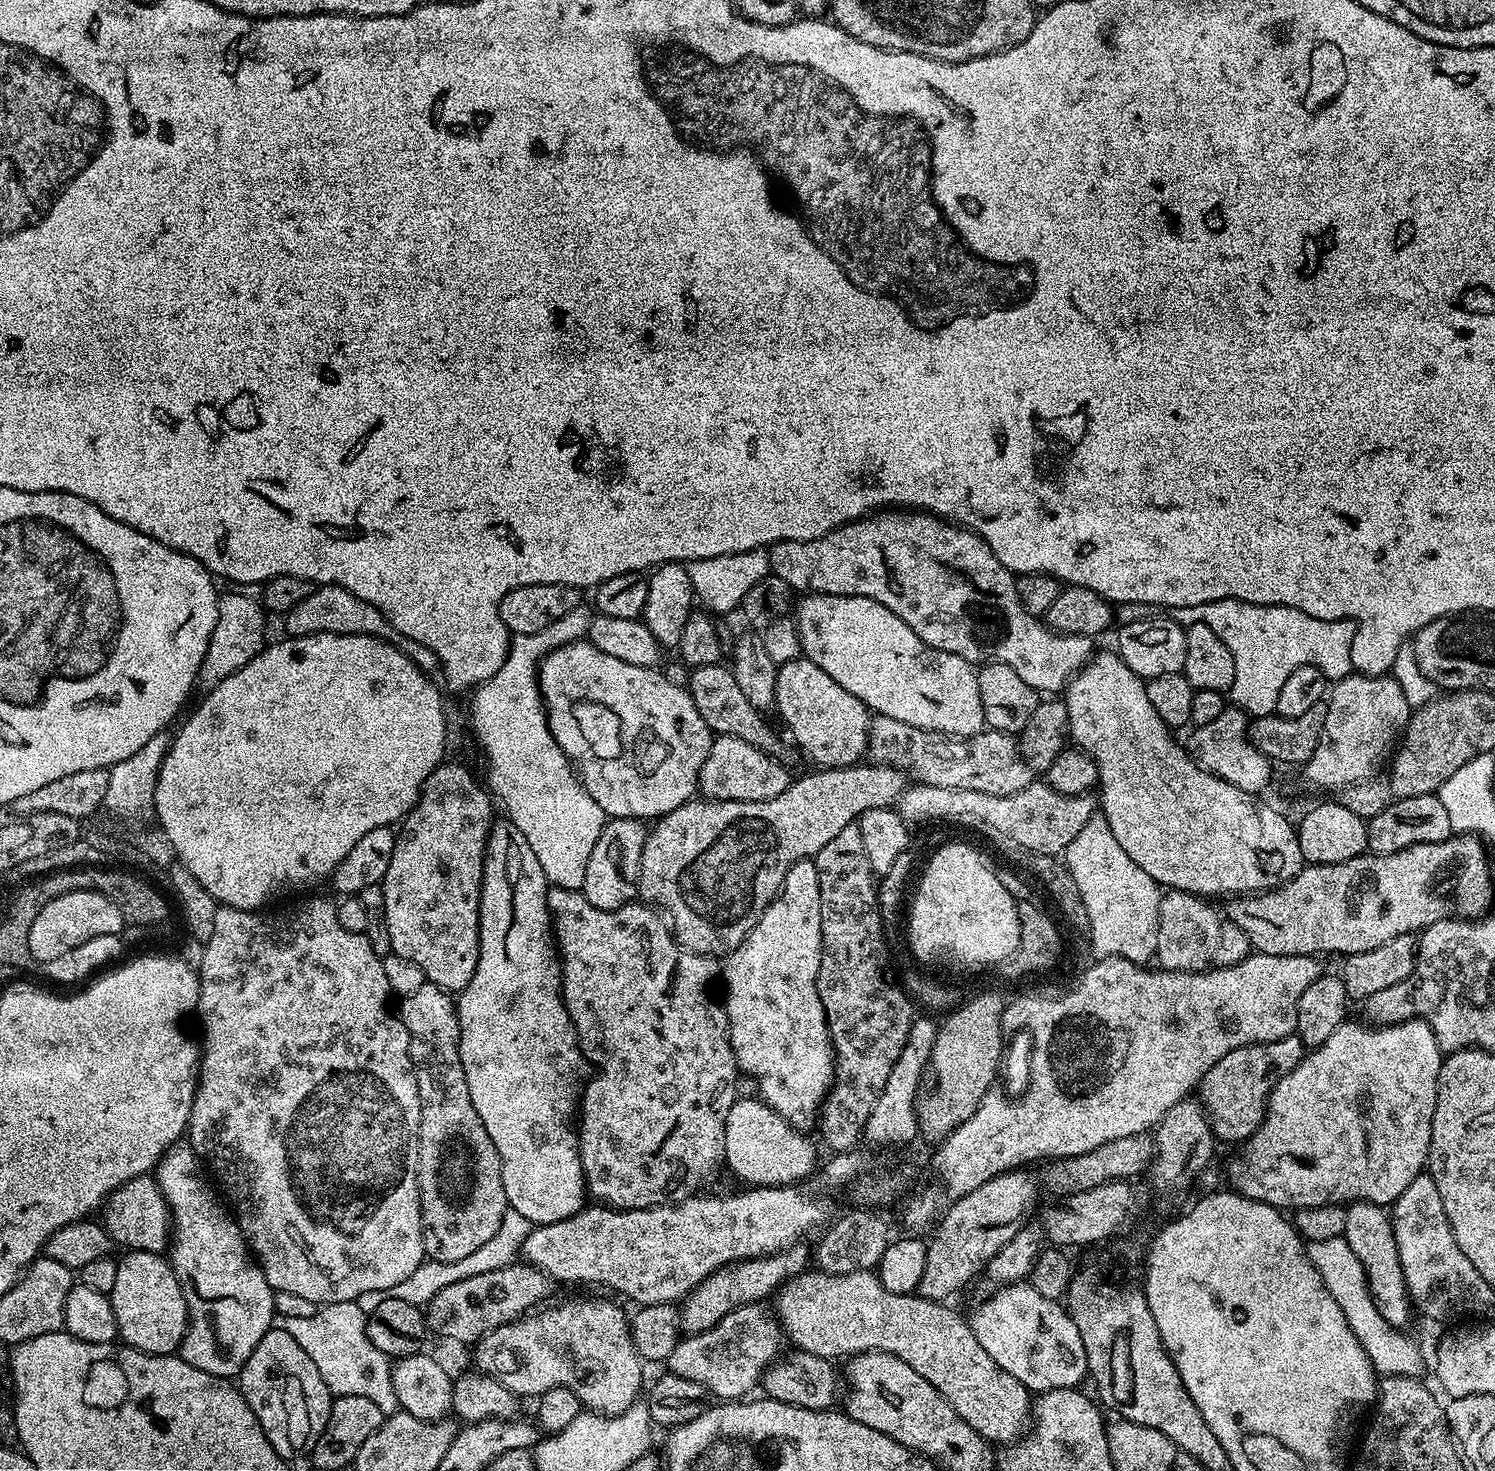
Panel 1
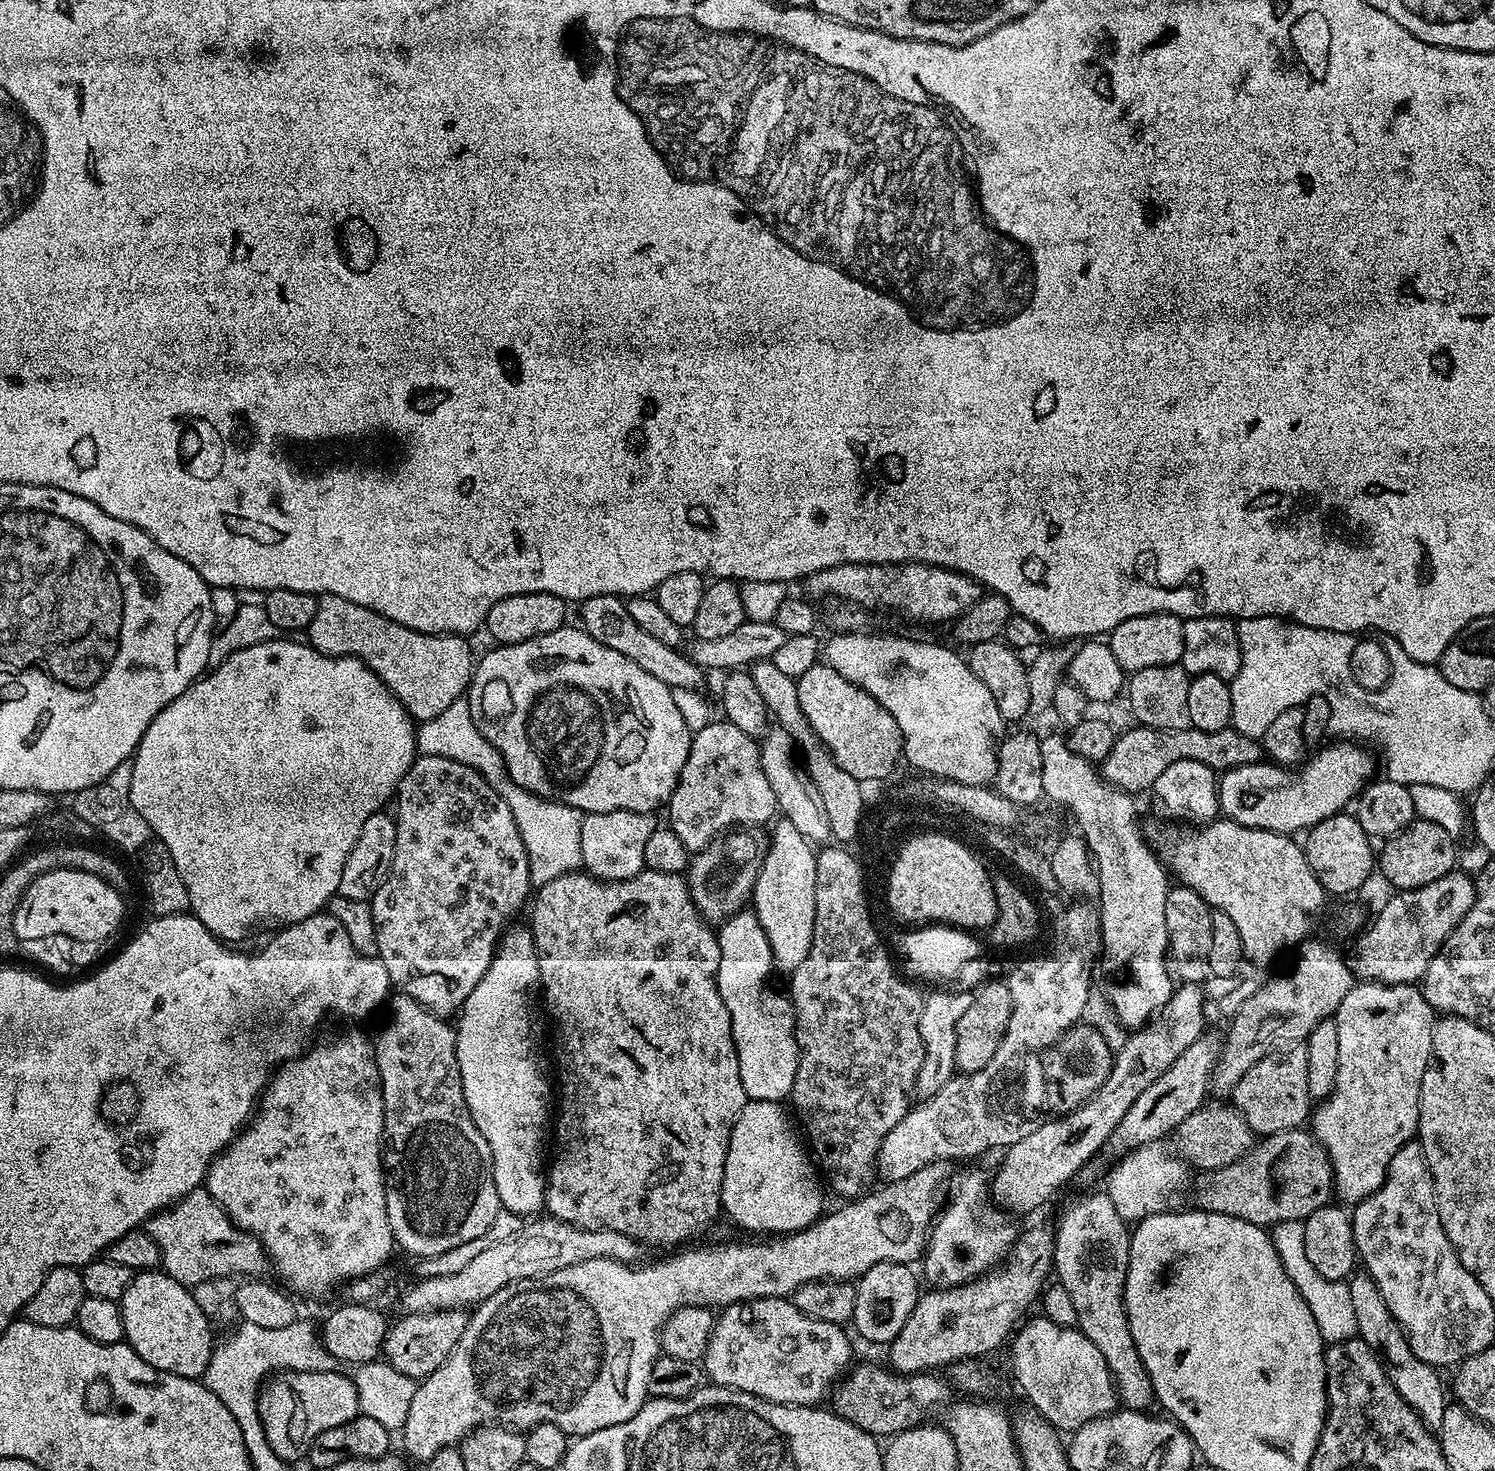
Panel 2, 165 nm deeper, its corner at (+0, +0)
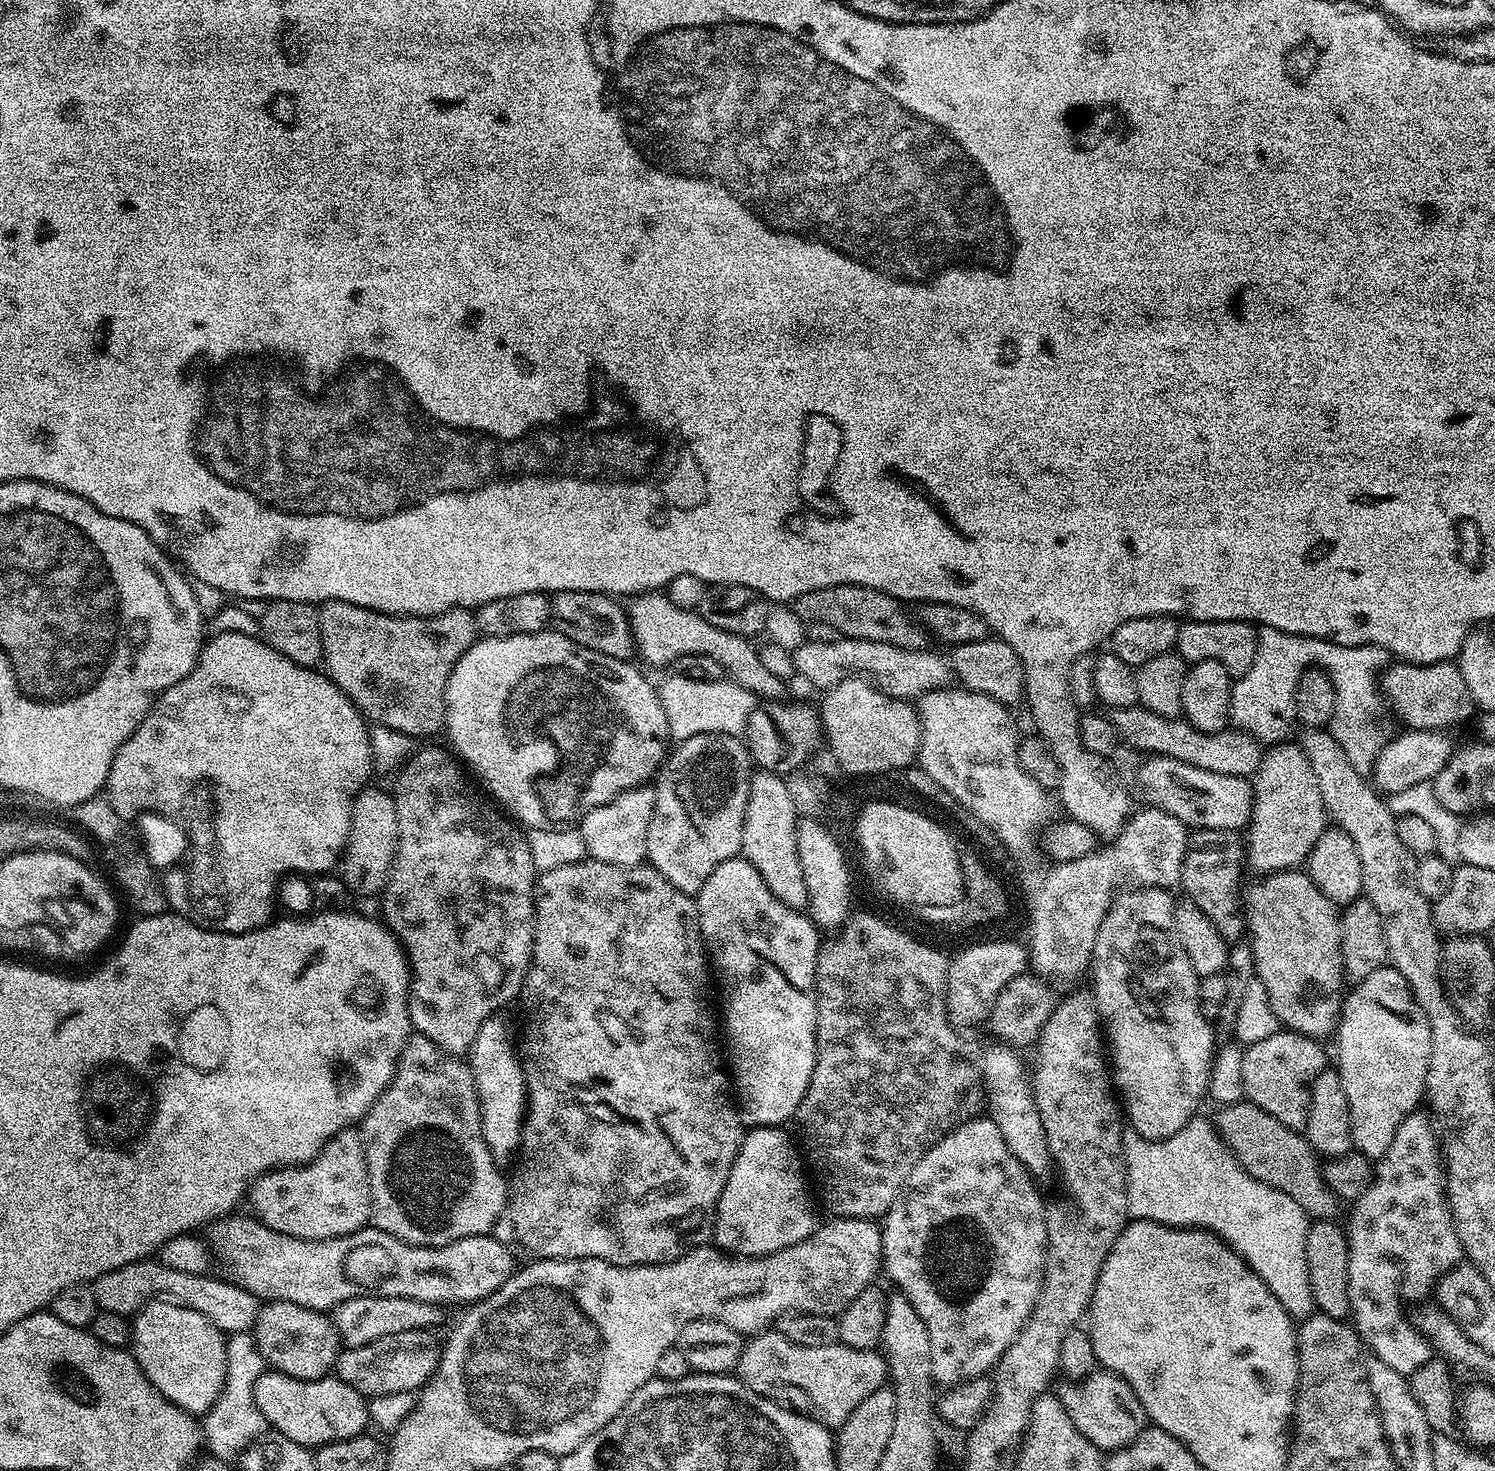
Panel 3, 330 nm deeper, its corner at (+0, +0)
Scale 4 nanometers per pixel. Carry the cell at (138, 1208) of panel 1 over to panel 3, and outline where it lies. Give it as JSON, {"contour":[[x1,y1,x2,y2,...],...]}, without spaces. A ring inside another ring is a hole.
{"contour":[[240,1215,223,1216,221,1220,207,1225,206,1240,215,1263,221,1264,219,1275,242,1290,254,1294,261,1302,294,1302,294,1306,306,1306,310,1310,322,1313,337,1308,350,1298,363,1296,397,1296,418,1298,418,1302,430,1302,441,1306,471,1306,476,1301,494,1294,494,1290,502,1287,514,1271,511,1252,513,1249,495,1240,491,1234,462,1238,458,1242,450,1242,437,1248,419,1248,417,1244,408,1244,405,1240,386,1234,375,1226,365,1226,357,1232,325,1240,303,1240,270,1230,251,1215]]}

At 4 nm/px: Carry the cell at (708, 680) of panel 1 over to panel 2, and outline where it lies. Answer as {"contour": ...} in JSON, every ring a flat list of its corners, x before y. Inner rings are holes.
{"contour":[[595,596,583,601,579,605,580,620,579,627,583,628,594,642,602,642,602,646,610,646,610,650,618,650,625,658,630,658,637,666,642,666,646,674,651,674,653,678,658,678,667,688,673,690,677,688,699,689,702,669,694,661,688,659,687,655,680,648,666,646,666,642,658,642,658,638,653,638,651,634,646,634,634,618,630,618,630,610,627,603,619,596]]}

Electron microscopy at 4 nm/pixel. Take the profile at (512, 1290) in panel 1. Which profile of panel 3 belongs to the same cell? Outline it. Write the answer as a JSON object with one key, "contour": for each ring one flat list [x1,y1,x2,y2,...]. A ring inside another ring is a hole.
{"contour":[[410,1330,406,1334,378,1338,378,1342,366,1346,344,1348,336,1358,335,1375,365,1398,416,1392,424,1388,440,1367,442,1348,432,1335,428,1330]]}

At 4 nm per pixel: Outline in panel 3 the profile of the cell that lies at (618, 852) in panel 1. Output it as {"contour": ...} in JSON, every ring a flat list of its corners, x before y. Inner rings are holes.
{"contour":[[652,786,627,788,618,798,590,810,581,816,578,827,582,842,586,842,588,856,598,862,606,862,623,868,635,868,645,863,646,834,650,830,650,818,654,814,656,790]]}

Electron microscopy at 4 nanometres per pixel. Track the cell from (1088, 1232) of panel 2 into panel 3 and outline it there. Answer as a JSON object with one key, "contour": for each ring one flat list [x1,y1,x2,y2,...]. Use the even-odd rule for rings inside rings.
{"contour":[[991,1042,984,1048,978,1060,978,1076,988,1083,992,1097,988,1100,987,1115,1002,1130,1002,1139,1010,1146,1010,1154,1022,1162,1028,1175,1041,1178,1053,1171,1052,1155,1046,1142,1046,1130,1042,1126,1042,1118,1038,1114,1036,1099,1032,1097,1032,1084,1029,1075,1024,1074,1024,1064,1020,1061,1021,1053,1007,1044]]}

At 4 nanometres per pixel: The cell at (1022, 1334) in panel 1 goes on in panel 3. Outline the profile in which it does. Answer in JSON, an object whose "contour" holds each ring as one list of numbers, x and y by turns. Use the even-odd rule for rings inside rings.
{"contour":[[1097,1370,1085,1380,1068,1380,1058,1389,1058,1395,1066,1414,1070,1414,1070,1422,1078,1426,1078,1434,1101,1453,1111,1454,1125,1448,1143,1434,1146,1427,1144,1407,1138,1402,1138,1394,1134,1394,1128,1383,1115,1372]]}

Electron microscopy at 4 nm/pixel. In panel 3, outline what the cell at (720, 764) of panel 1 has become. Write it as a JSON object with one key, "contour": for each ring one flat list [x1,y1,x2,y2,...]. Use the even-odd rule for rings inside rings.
{"contour":[[703,732,689,740,681,740,667,753,654,777,656,801,650,818,650,830,646,834,646,860,670,886,695,894,701,886,722,866,722,862,737,859,741,855,742,826,746,818,746,806,750,794,750,782,754,765,748,755,747,743,740,736,727,736]]}

